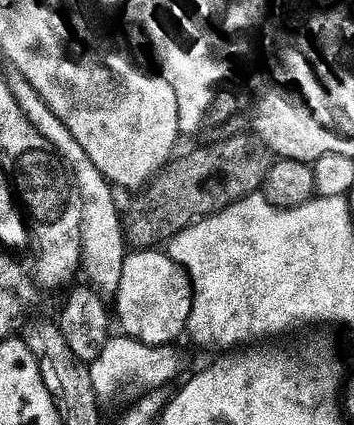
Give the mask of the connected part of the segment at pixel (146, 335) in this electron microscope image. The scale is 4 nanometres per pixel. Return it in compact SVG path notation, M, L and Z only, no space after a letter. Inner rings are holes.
M138 249L127 254L121 274L120 289L114 296L116 317L117 320L118 317L120 319L125 336L150 346L169 346L175 342L174 339L185 334L187 322L191 317L193 300L194 289L190 275L167 252L160 249Z

